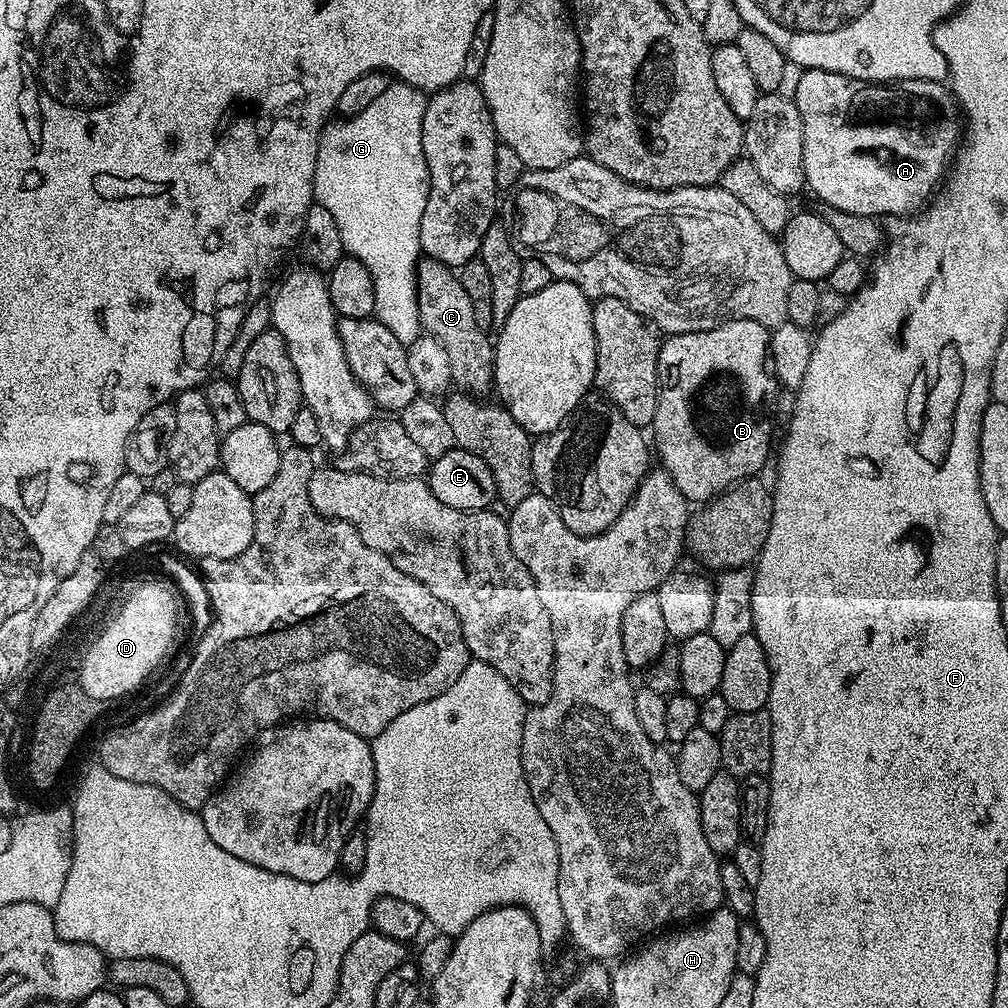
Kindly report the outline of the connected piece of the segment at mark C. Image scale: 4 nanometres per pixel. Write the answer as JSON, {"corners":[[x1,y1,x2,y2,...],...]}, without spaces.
{"corners":[[421,258,416,264,416,301,421,329,433,336,450,358,450,374,455,387,472,394,489,391,494,380,494,344,489,333,474,318,474,302,466,294,459,275,442,262]]}

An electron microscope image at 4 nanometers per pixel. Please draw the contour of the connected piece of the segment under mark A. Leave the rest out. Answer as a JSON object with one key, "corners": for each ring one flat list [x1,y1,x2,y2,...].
{"corners":[[810,68,804,71,798,82,798,90,794,97,798,106,798,114,802,114,802,162,804,163,804,179,807,187,817,196,820,204,829,204,838,210,850,210,850,214,891,218,893,216,910,216,925,207,931,201,934,190,941,187,950,165,962,143,962,113,951,87,938,80,898,80,892,82,873,82,871,80,855,80,842,74,827,72,821,68]]}

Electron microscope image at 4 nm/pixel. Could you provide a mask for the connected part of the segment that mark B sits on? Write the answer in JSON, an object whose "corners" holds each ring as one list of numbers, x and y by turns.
{"corners":[[726,320,723,324,715,324,710,330,701,332,691,332,690,334,669,335,660,345,658,354,658,382,660,383,660,393,658,398,658,410,656,417,652,419,650,432,656,435,654,440,654,452,660,455,663,471,678,486,678,490,683,494,684,499,689,502,707,502,716,499,722,492,728,491,734,484,739,484,741,480,746,480,757,475,756,472,768,460,768,447,772,444,772,424,768,421,768,396,772,396,778,389,778,381,770,371,770,357,768,354,769,329,764,328,758,322,749,320]]}

